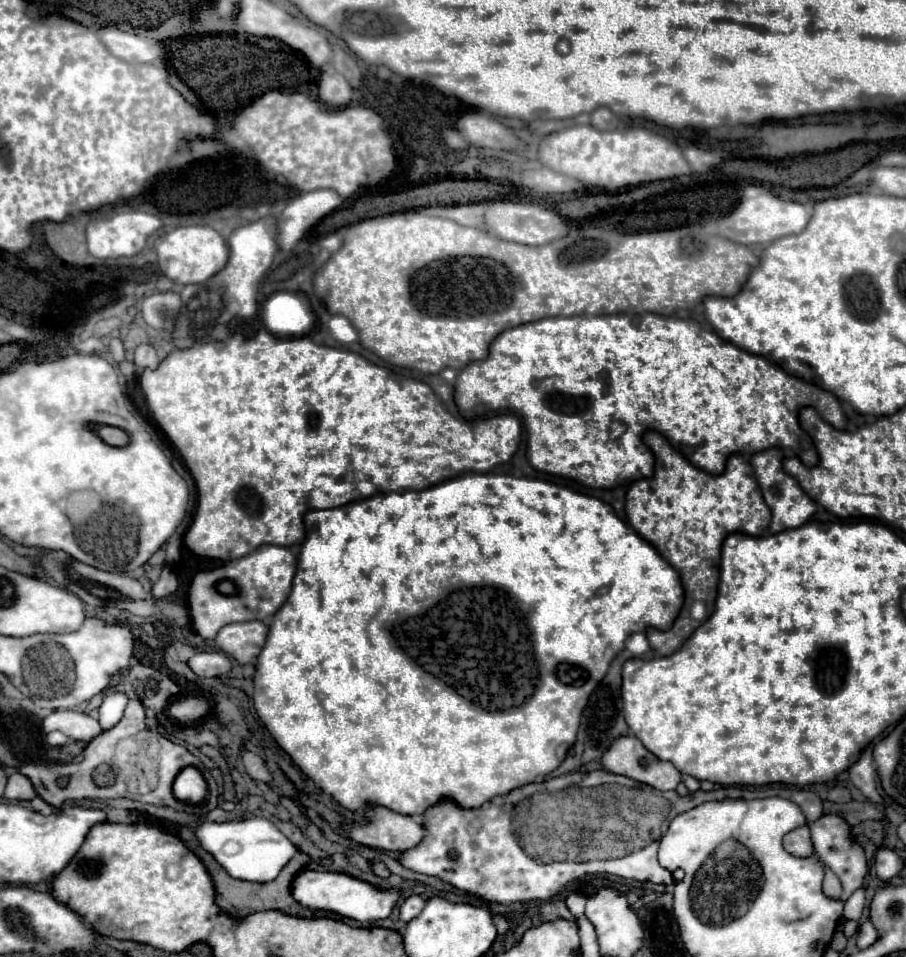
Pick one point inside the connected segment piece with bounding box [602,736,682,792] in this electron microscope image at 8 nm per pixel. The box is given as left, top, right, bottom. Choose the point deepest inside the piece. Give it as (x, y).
(627, 756)

